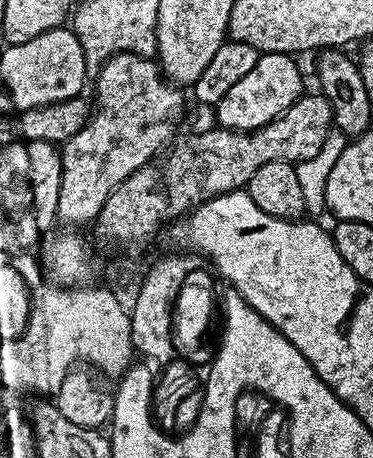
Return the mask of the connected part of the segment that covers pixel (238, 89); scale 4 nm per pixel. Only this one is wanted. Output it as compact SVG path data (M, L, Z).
M262 53L258 56L251 72L239 79L227 95L215 107L216 124L222 129L239 129L248 131L258 129L281 117L287 107L291 107L303 95L301 89L301 69L288 53Z

